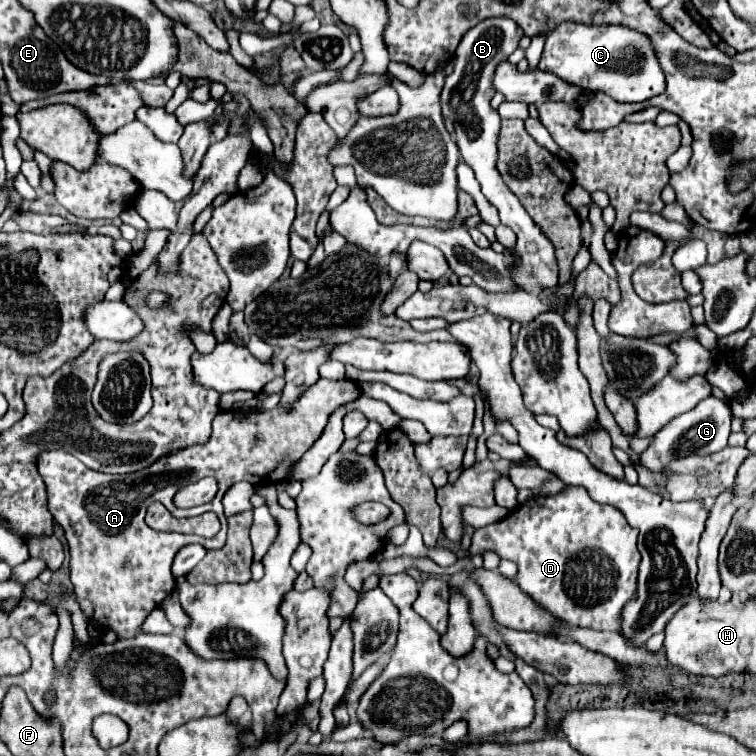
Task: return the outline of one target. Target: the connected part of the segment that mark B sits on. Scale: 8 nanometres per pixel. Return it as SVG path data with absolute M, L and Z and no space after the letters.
M486 18L476 24L466 36L462 38L460 46L454 52L454 70L446 76L444 90L442 90L442 112L452 118L454 132L458 138L462 160L474 170L476 180L482 186L482 194L488 198L490 204L498 208L500 222L512 228L518 236L516 252L520 258L514 264L514 280L524 290L538 292L540 288L554 288L558 286L558 268L552 244L542 236L540 228L532 222L528 212L522 208L520 200L510 192L504 180L498 174L496 160L498 160L498 134L500 134L500 116L492 110L490 100L496 94L494 90L494 70L500 62L504 62L516 48L520 38L524 36L522 28L510 18Z

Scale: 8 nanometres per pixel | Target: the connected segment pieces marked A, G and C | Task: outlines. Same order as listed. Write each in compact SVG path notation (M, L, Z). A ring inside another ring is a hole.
M320 378L310 386L294 408L274 408L272 412L240 414L234 410L220 412L214 418L212 436L198 448L184 448L150 468L142 468L126 476L110 476L86 468L76 456L66 450L40 452L38 472L46 484L48 510L54 522L62 526L70 548L70 578L74 594L86 616L98 626L110 626L120 638L132 638L146 614L162 604L162 600L174 590L176 578L172 574L172 560L182 546L200 544L210 550L222 548L226 542L228 522L222 512L222 496L236 482L250 482L252 476L266 478L276 470L284 458L298 462L300 456L320 438L332 412L340 406L354 402L360 396L356 382L352 380L324 380ZM214 476L218 480L218 494L210 504L180 510L172 504L174 494L198 478ZM152 502L162 502L172 516L200 516L204 512L216 512L221 529L214 538L202 540L202 536L182 536L150 530L144 522L146 508Z
M710 396L706 400L702 400L696 408L692 408L690 412L676 416L674 420L670 420L670 424L666 424L656 436L654 442L650 444L650 448L640 454L640 462L650 468L652 472L660 472L670 460L678 458L678 456L688 456L688 454L710 454L710 452L718 452L722 448L726 448L728 444L728 436L730 436L730 424L732 424L732 410L728 400Z
M562 22L546 38L538 68L554 72L562 80L590 92L604 92L616 102L644 102L664 90L664 70L652 40L622 24L574 24Z

